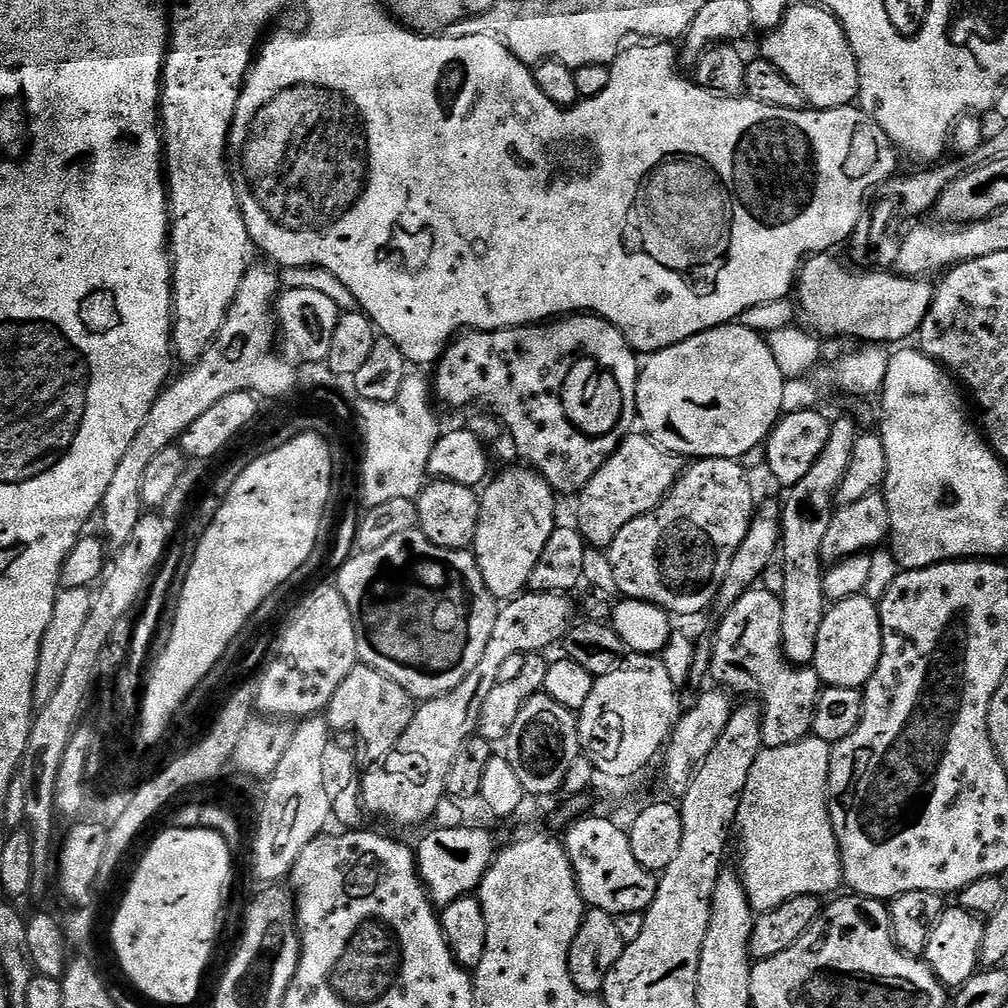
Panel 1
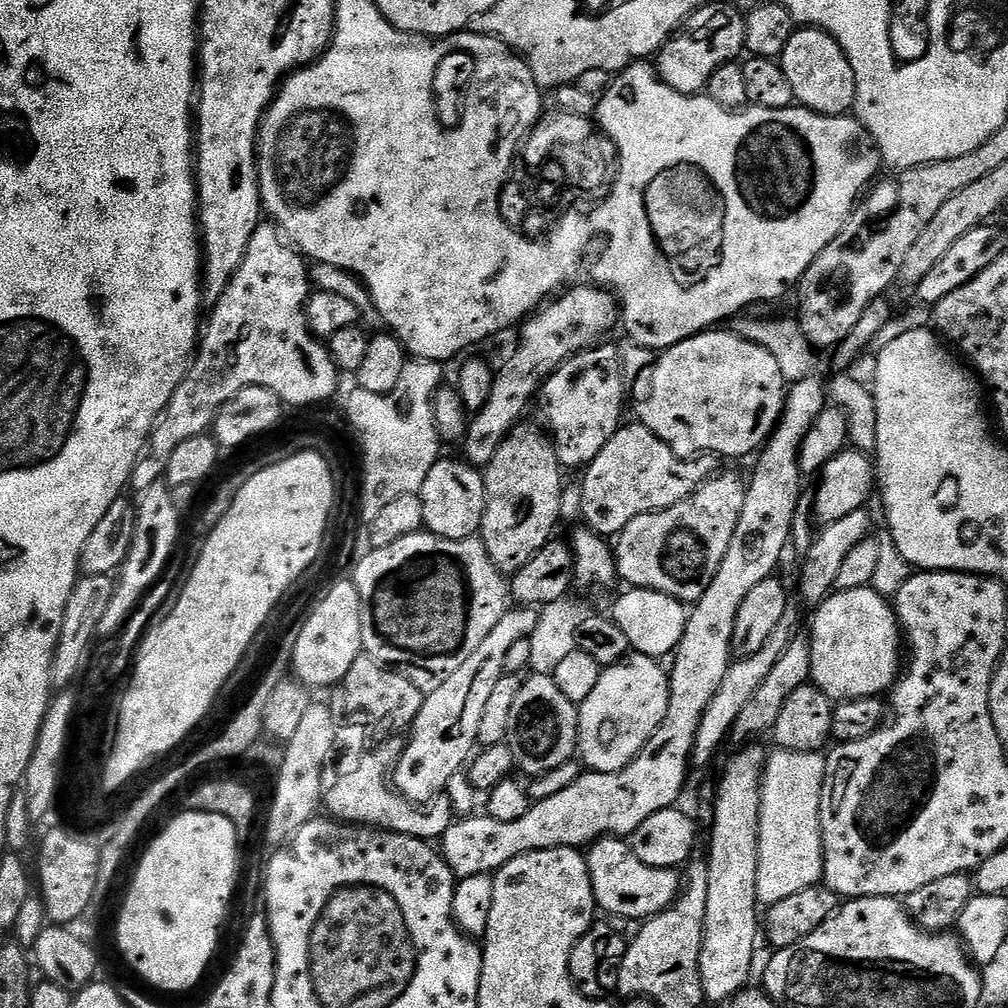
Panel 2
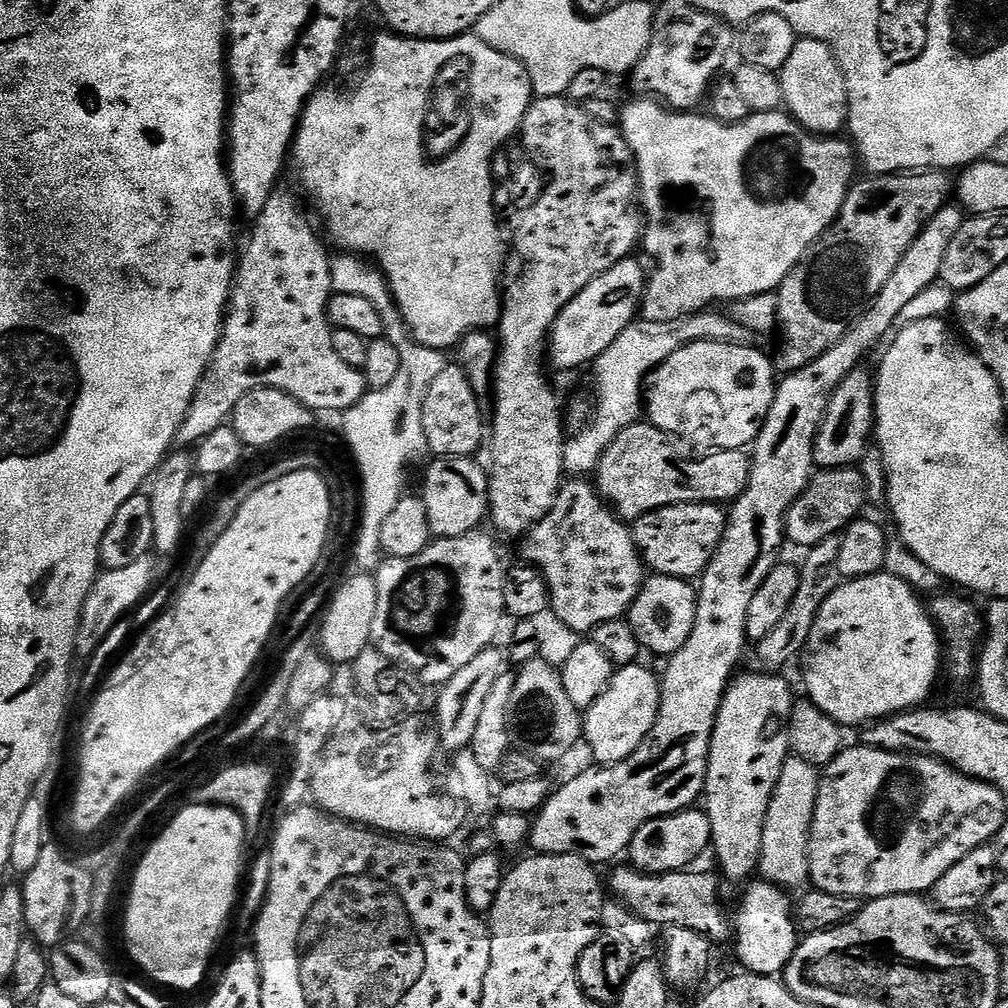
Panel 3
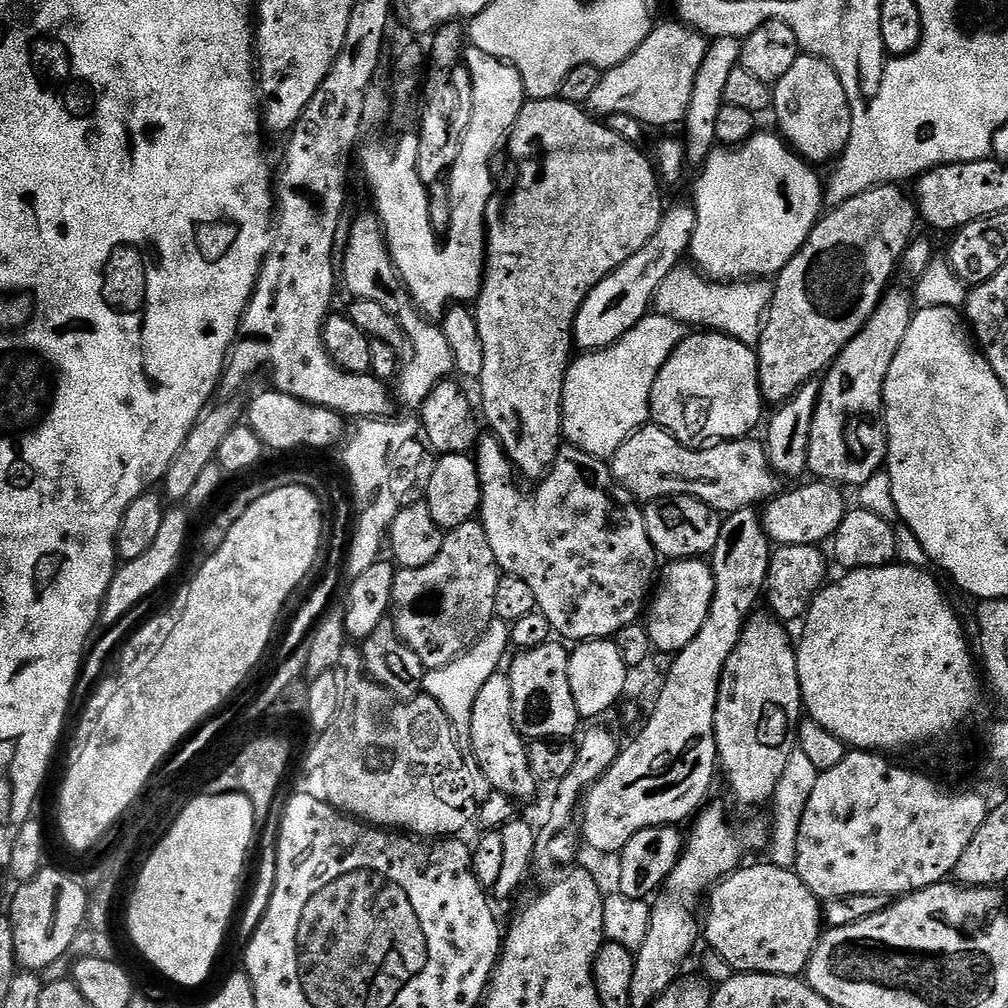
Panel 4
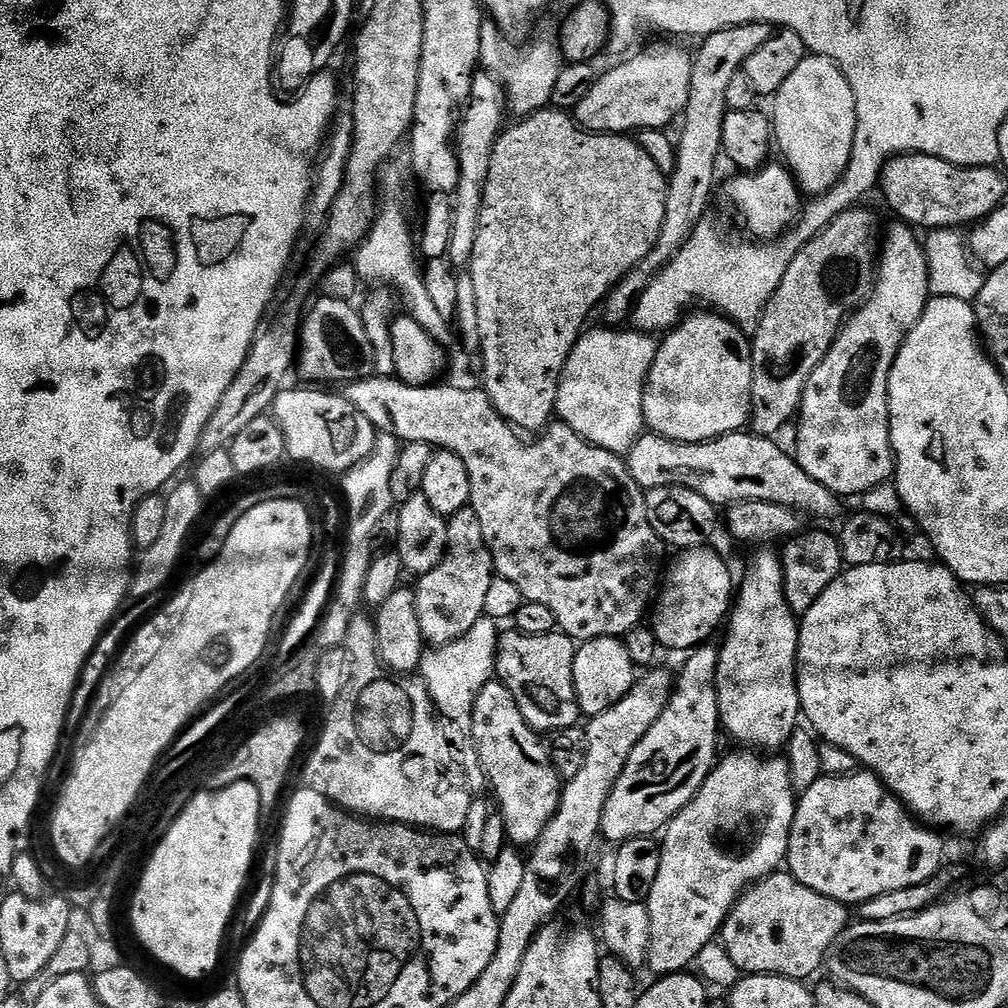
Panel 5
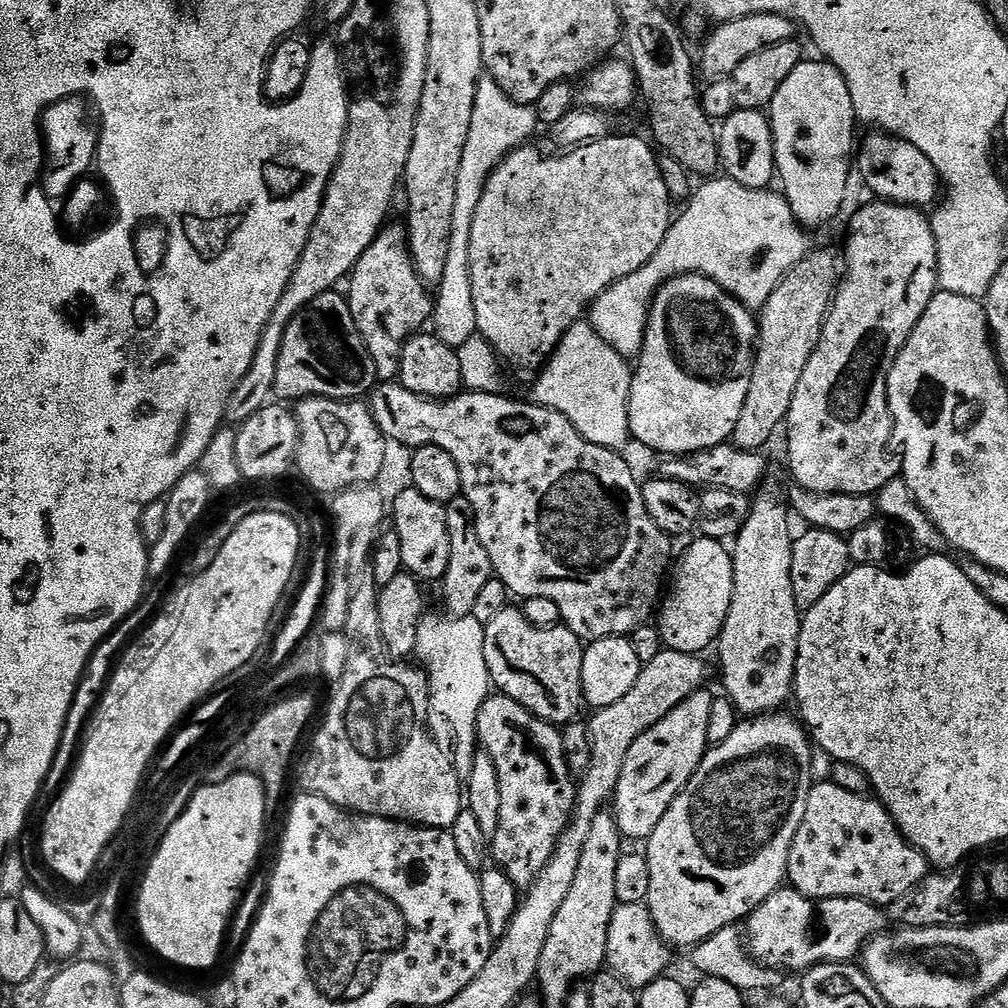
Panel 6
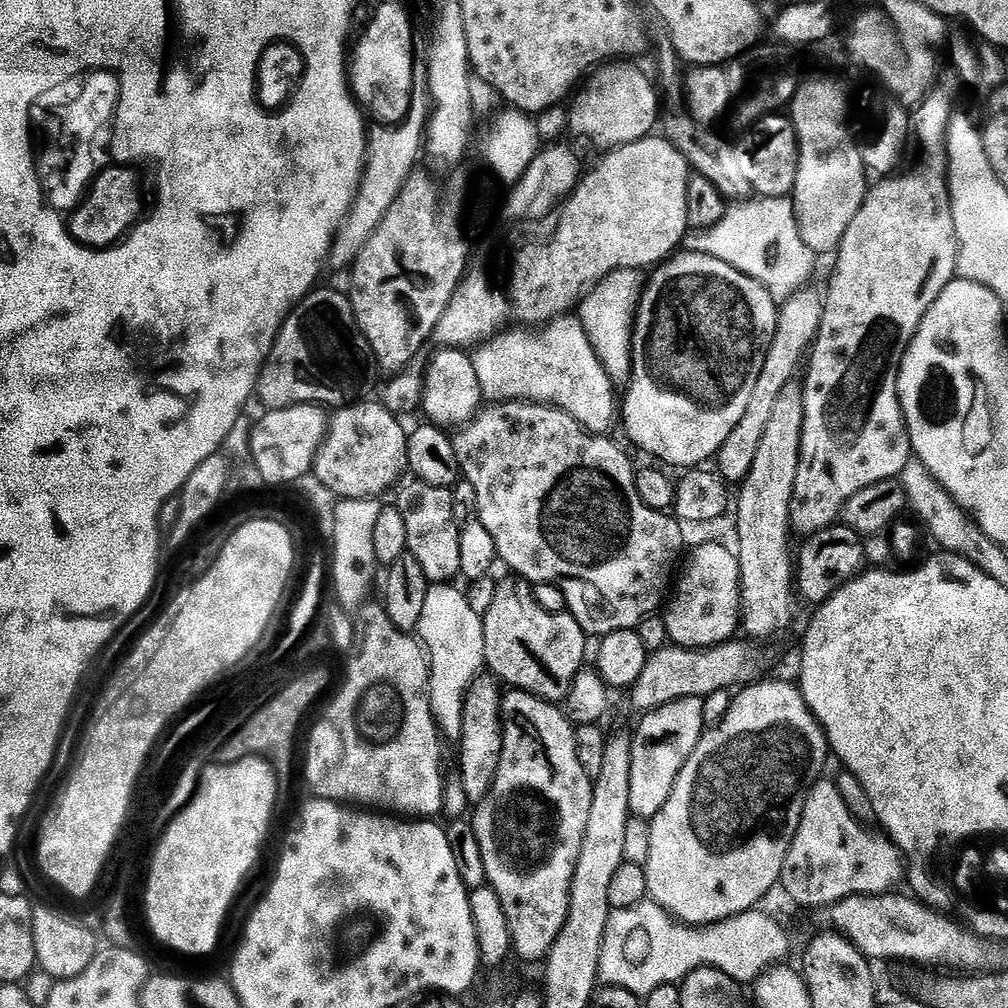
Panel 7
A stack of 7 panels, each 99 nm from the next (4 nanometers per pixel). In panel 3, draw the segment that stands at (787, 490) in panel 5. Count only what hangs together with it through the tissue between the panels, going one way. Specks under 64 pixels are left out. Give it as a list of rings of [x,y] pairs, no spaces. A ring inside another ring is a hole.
[[[647,422],[631,424],[604,452],[600,464],[594,473],[594,483],[601,496],[614,509],[617,516],[625,522],[635,522],[645,512],[653,512],[659,508],[665,508],[671,504],[719,504],[727,505],[735,502],[743,494],[748,485],[752,461],[747,451],[739,448],[725,448],[723,450],[712,450],[701,460],[687,460],[680,456],[675,448],[677,445],[670,442],[667,432],[658,430],[654,425]]]

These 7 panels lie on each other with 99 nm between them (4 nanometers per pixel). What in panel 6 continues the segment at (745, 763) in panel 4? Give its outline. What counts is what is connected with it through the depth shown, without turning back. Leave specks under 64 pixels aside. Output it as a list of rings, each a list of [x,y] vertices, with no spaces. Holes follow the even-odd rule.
[[[771,482],[765,483],[763,487],[755,493],[752,500],[752,509],[742,530],[734,537],[734,545],[731,549],[732,565],[734,566],[734,590],[732,591],[732,601],[730,602],[730,614],[726,614],[726,622],[720,631],[718,649],[720,648],[720,676],[724,679],[724,692],[732,699],[732,704],[741,713],[744,718],[753,716],[762,716],[770,712],[783,709],[784,703],[791,701],[794,696],[794,685],[796,683],[796,659],[798,658],[798,638],[800,637],[800,622],[802,619],[802,610],[794,602],[794,582],[790,582],[790,562],[792,561],[792,545],[794,543],[794,531],[788,525],[788,516],[790,517],[790,508],[786,503],[786,496],[780,493],[780,488]]]

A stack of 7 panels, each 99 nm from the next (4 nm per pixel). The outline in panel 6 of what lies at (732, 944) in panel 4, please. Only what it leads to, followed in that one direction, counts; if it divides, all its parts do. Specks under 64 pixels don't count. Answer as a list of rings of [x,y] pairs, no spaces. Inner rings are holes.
[[[782,886],[748,915],[746,927],[746,943],[753,960],[763,968],[803,974],[815,964],[839,964],[859,957],[864,945],[885,931],[886,916],[869,900],[814,901],[791,886]]]

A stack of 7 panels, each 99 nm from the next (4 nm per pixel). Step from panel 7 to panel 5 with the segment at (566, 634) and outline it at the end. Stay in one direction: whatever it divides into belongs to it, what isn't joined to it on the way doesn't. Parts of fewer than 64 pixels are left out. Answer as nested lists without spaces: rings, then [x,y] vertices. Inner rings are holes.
[[[509,630],[499,637],[496,648],[495,679],[504,684],[506,690],[510,690],[510,694],[514,694],[522,718],[526,718],[526,722],[538,734],[551,734],[561,732],[563,728],[575,728],[579,721],[576,719],[581,719],[582,713],[574,690],[574,658],[577,647],[577,641],[565,636],[559,630],[541,636]]]

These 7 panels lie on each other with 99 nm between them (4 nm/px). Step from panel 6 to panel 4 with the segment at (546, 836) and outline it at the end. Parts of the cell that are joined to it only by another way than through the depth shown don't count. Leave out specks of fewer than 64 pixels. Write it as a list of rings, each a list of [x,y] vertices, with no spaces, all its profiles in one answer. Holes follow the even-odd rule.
[[[498,671],[487,679],[478,696],[474,698],[473,714],[470,723],[471,755],[476,755],[476,764],[482,775],[488,779],[488,788],[505,792],[516,802],[528,800],[536,792],[538,781],[534,770],[530,770],[528,744],[512,717],[512,687],[510,678]]]

